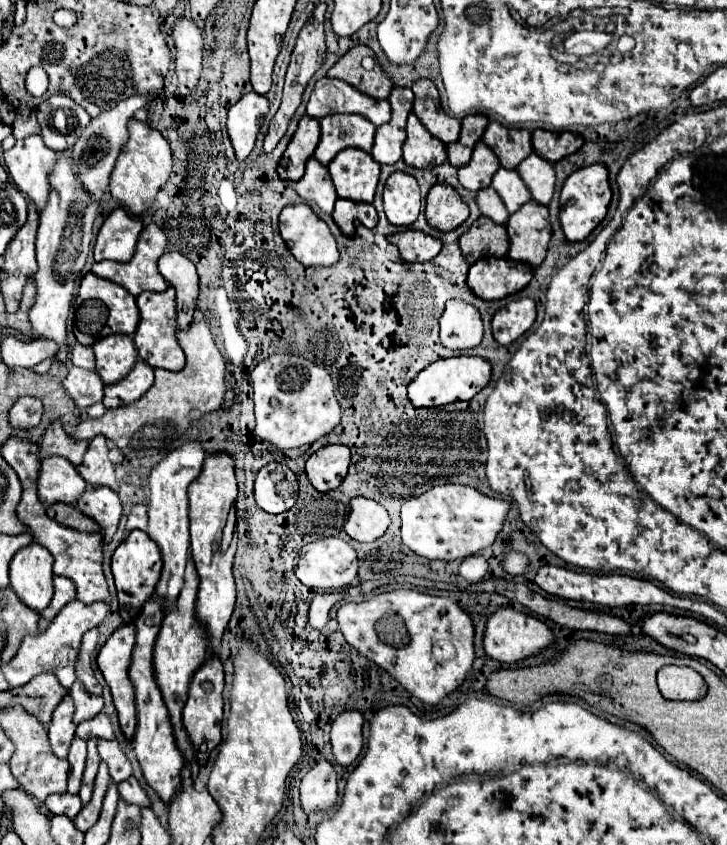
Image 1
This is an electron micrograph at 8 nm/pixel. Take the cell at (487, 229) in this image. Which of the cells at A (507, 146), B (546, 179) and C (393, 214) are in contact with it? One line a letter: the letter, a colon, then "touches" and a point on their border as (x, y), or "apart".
A: apart
B: apart
C: apart

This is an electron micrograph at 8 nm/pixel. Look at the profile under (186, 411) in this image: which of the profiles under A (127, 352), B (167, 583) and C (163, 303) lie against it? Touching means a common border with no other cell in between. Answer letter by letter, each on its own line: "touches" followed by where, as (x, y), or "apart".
A: apart
B: touches (175, 446)
C: touches (182, 352)

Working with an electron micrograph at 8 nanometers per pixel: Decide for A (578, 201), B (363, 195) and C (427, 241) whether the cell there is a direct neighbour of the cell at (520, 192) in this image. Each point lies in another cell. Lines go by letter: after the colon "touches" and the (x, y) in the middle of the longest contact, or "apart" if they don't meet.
A: apart
B: apart
C: apart

